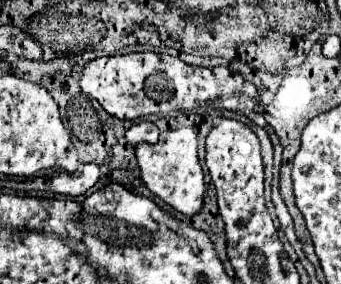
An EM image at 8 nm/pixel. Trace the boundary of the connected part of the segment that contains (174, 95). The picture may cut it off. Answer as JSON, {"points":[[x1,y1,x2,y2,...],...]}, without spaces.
{"points":[[126,54,126,56,104,56,90,60,84,68,80,88,84,94,96,98,100,106,114,118,134,120,148,114,168,116,176,110,186,108,212,108,212,110,232,110,242,116,260,112,260,94,256,86,244,80,240,74,230,72,224,66,200,68,188,66,178,56,168,54]]}

